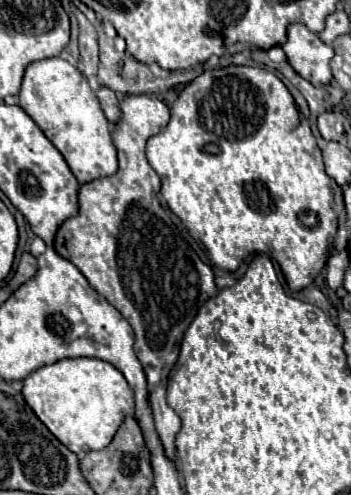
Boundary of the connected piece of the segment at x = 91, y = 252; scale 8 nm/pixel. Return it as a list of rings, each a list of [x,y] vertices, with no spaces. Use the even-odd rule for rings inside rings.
[[[146,94],[126,96],[120,108],[122,108],[122,120],[116,126],[112,126],[112,136],[114,136],[114,146],[118,150],[120,168],[114,176],[98,178],[98,180],[92,180],[80,186],[80,192],[78,192],[80,212],[76,218],[70,218],[60,226],[56,240],[54,240],[54,248],[60,256],[70,260],[88,278],[90,286],[98,294],[102,294],[134,328],[134,334],[136,334],[134,352],[146,372],[156,432],[162,440],[166,456],[174,460],[174,438],[180,430],[180,418],[166,402],[168,372],[172,370],[178,358],[186,328],[198,314],[198,308],[202,308],[202,304],[210,296],[218,294],[218,288],[214,284],[212,268],[206,266],[198,258],[198,254],[186,244],[186,240],[180,236],[170,216],[160,206],[160,198],[158,198],[160,176],[154,172],[154,168],[146,160],[146,142],[148,138],[160,134],[166,128],[166,124],[170,122],[170,108],[158,98],[146,96]]]

